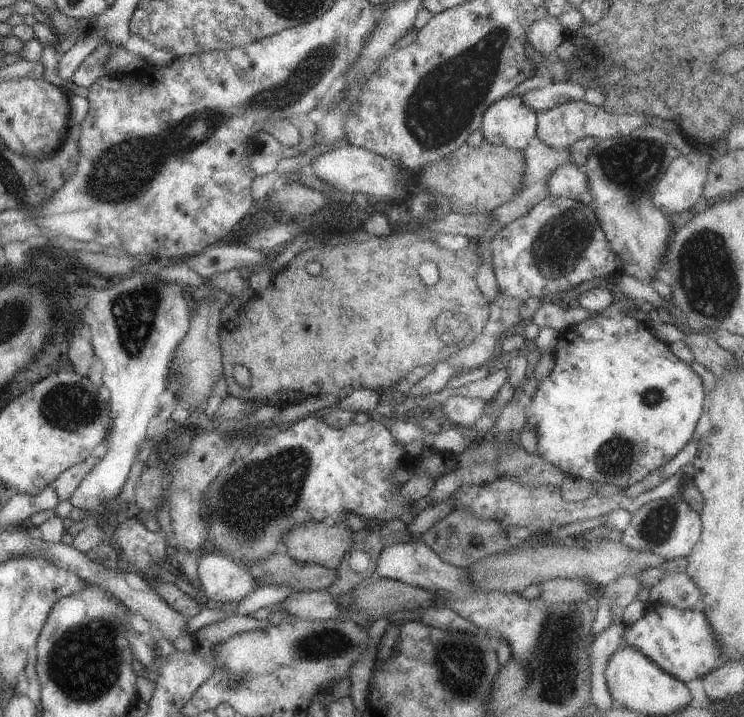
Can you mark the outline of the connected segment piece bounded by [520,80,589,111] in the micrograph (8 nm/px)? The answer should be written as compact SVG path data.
M552 82L540 88L539 86L533 90L525 92L521 96L523 104L527 104L533 110L546 111L551 107L579 100L589 86L585 84L573 84L573 82Z

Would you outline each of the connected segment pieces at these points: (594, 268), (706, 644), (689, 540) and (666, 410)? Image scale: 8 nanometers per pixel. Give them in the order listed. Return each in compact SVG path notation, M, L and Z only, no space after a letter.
M553 195L499 228L491 236L489 252L498 294L517 300L572 290L585 280L618 274L621 268L621 260L609 250L592 206Z
M664 604L648 605L643 616L632 625L624 626L621 642L625 642L629 648L635 648L650 658L657 668L684 683L701 678L711 672L718 661L722 661L713 630L709 628L705 613L699 612L698 606L680 609Z
M675 493L665 498L646 502L641 508L637 508L635 512L631 513L631 518L622 530L619 542L625 548L654 552L666 561L677 556L686 556L693 548L693 544L699 540L700 532L699 513L695 512L681 498L681 493Z
M633 299L614 300L605 310L596 312L589 316L587 320L582 320L573 328L564 329L559 332L556 342L553 346L553 368L549 374L537 384L536 390L528 400L524 399L523 403L528 408L526 418L527 429L535 431L537 455L542 459L543 464L551 464L566 475L587 480L587 482L599 482L599 484L613 484L614 487L621 488L624 491L631 484L635 484L642 478L645 478L649 472L659 466L663 466L670 458L673 458L677 452L692 439L695 423L699 420L703 412L703 398L705 394L701 386L700 376L691 370L691 367L677 359L668 346L657 340L648 330L646 324L638 321L631 316L629 312L644 310L649 312L650 305L643 301Z

